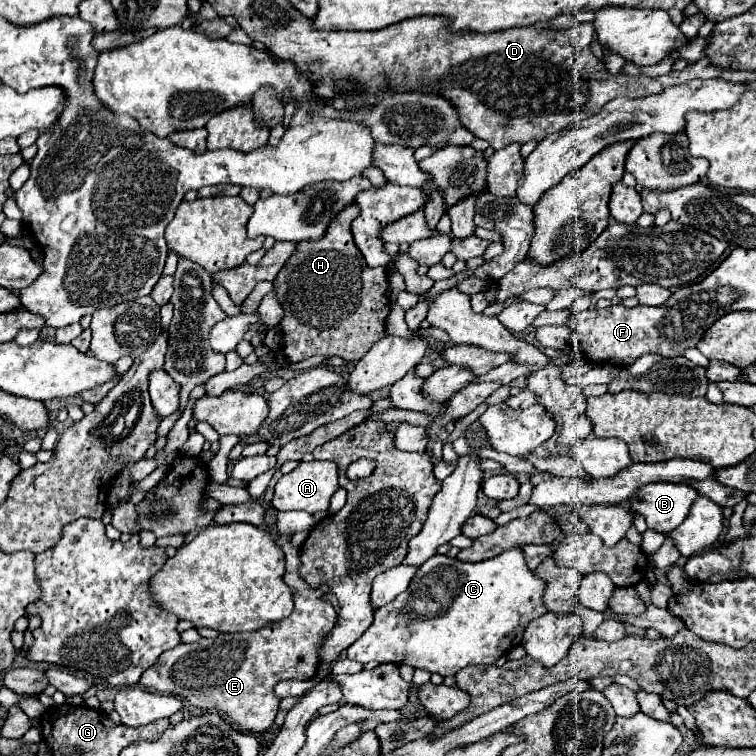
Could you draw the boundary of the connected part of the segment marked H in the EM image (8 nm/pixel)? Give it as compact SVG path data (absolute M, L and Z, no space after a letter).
M354 203L330 223L324 239L300 241L274 279L276 297L284 307L280 349L290 361L304 361L312 355L338 355L344 361L358 361L386 335L388 273L386 267L370 269L356 247L350 225L358 213L360 209Z

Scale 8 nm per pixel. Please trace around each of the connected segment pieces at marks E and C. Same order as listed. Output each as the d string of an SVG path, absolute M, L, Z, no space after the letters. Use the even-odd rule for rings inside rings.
M278 535L278 545L286 553L284 583L292 591L292 615L258 631L228 633L216 639L180 643L178 647L162 653L150 671L144 671L138 681L140 687L150 693L174 693L184 703L190 703L202 711L218 713L242 733L262 733L274 723L280 701L274 695L274 685L282 679L310 679L318 667L316 651L322 643L322 637L336 623L336 611L332 603L320 599L328 587L322 585L318 591L314 591L300 579L300 557L298 549L290 545L290 537Z
M512 549L480 563L464 563L458 559L448 559L444 555L434 555L422 567L418 567L410 591L404 591L392 603L382 605L374 611L374 623L356 643L348 647L346 653L348 659L356 659L360 663L370 663L370 661L378 661L378 663L390 661L396 665L404 663L410 667L428 669L430 673L440 673L444 677L458 673L466 665L492 665L502 655L506 655L514 647L514 643L520 645L522 633L532 619L546 613L546 607L542 603L542 593L544 593L544 581L538 579L526 567L522 549ZM416 583L422 587L426 585L430 595L434 593L432 599L440 603L438 611L412 617L412 589L416 589Z

